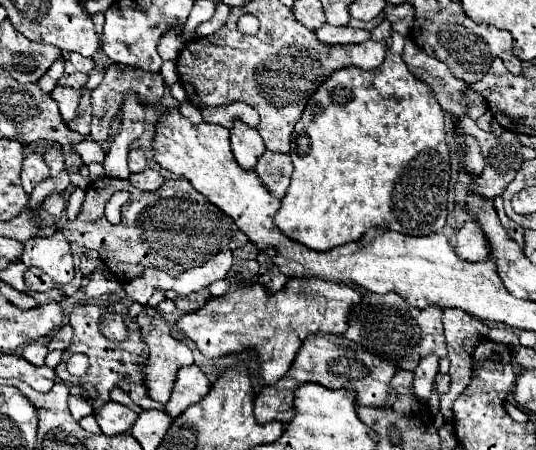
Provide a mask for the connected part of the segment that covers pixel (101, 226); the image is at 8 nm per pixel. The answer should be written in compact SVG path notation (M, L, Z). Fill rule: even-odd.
M110 176L90 182L82 210L74 222L66 222L64 236L70 242L74 260L73 280L76 280L76 286L80 288L81 280L76 278L83 276L79 258L88 248L102 254L102 262L108 266L108 270L126 282L140 276L146 266L176 276L194 266L202 266L222 250L238 250L248 242L238 226L220 208L200 196L184 178L166 180L156 192L134 190L128 180L118 180ZM116 190L130 192L130 200L122 206L122 222L118 226L112 226L104 216L104 204Z

